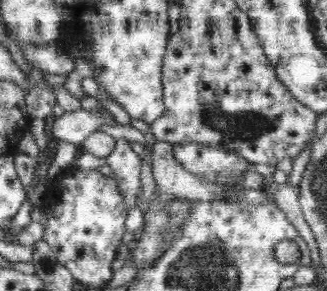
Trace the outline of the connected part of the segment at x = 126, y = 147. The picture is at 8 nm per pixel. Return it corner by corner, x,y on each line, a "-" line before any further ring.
117,139
113,152
106,156
106,164
112,170
112,177
118,184
122,194
126,212
137,202
139,192
142,192
139,173
142,158
130,147
130,142

